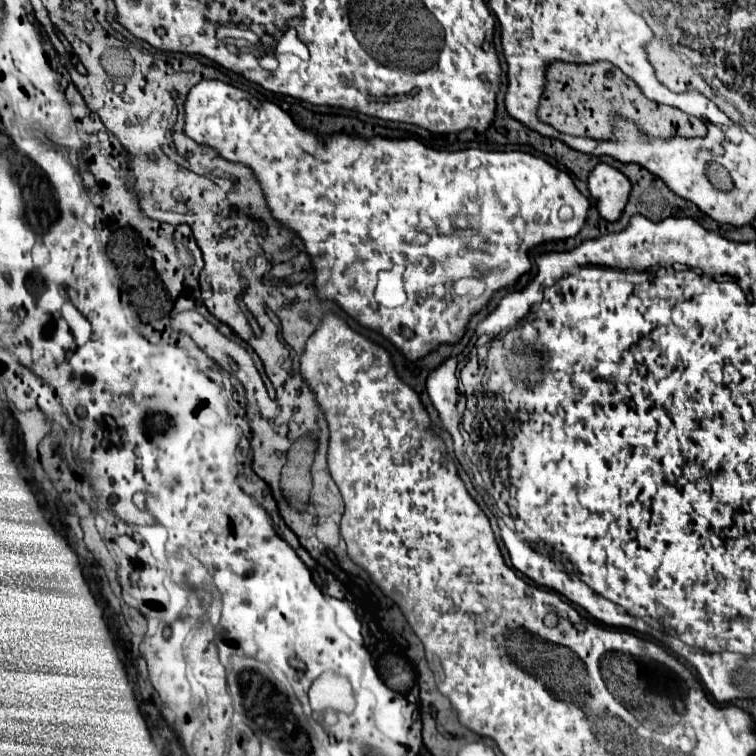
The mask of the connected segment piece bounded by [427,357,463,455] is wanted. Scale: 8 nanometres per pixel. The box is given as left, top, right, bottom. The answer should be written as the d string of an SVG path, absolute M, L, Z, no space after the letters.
M447 358L437 370L427 378L427 392L441 416L443 428L453 436L453 446L456 455L463 455L463 438L459 432L461 414L457 412L457 404L461 398L459 378L457 377L458 359Z

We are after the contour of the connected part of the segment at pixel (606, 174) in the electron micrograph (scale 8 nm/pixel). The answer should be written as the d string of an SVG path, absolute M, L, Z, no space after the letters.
M597 164L589 176L589 192L597 200L597 210L607 222L617 222L627 204L631 182L619 170Z

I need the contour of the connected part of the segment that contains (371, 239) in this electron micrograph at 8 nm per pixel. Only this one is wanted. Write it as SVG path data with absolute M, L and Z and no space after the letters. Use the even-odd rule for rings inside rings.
M203 80L199 82L197 86L193 86L185 98L185 126L183 126L183 132L185 136L189 136L191 140L195 140L197 144L203 144L203 146L209 146L213 150L219 152L221 158L229 160L229 162L237 162L237 164L243 164L247 168L251 168L251 172L255 174L257 182L261 184L263 188L263 194L265 194L265 200L267 200L267 208L271 210L273 218L277 222L283 224L283 228L295 232L301 240L303 240L303 246L305 246L305 252L309 254L311 258L311 266L315 270L315 290L317 290L317 296L319 300L329 300L329 302L335 302L339 304L341 310L345 310L353 320L357 320L363 328L369 328L369 330L375 330L379 332L381 336L385 336L407 360L415 362L423 356L427 356L429 352L437 350L441 344L455 344L459 342L463 336L465 336L465 330L467 330L467 324L471 320L473 314L481 312L491 296L501 290L501 288L511 288L517 284L517 280L527 274L531 270L531 260L529 260L529 250L533 246L539 246L543 242L555 242L555 240L567 240L567 238L573 238L579 234L579 230L583 228L585 220L587 220L587 212L589 212L589 198L583 196L577 186L573 184L573 180L569 178L567 172L551 166L549 162L545 162L543 158L537 158L537 156L531 156L527 152L521 151L485 151L485 150L457 150L457 152L445 152L445 150L433 150L433 148L427 148L425 144L421 144L419 140L415 138L403 138L403 140L389 140L389 138L381 138L381 136L375 136L373 140L363 140L361 136L351 136L351 134L333 134L331 138L323 140L319 138L313 130L303 130L295 124L295 120L285 112L281 110L277 104L273 102L261 102L257 98L253 98L251 94L227 84L227 82L219 82L219 80ZM563 206L569 206L573 210L573 216L569 220L563 220L559 216L559 210ZM419 208L423 208L431 220L435 220L435 228L425 228L421 230L419 228ZM419 232L425 232L429 236L429 240L425 244L417 244L413 242L417 238ZM395 264L403 264L405 266L405 280L415 280L415 290L409 294L409 300L405 306L401 308L385 308L381 306L373 292L375 292L375 278L379 274L379 270L391 270ZM421 266L431 266L431 270L427 270L427 278L423 278L423 268ZM463 276L475 276L475 278L481 278L487 282L487 290L483 292L483 296L479 300L469 300L469 298L455 298L453 300L447 300L447 302L425 302L423 296L433 292L433 290L451 290L451 284ZM439 278L445 278L443 284L439 284ZM417 322L419 328L413 330L411 324Z

